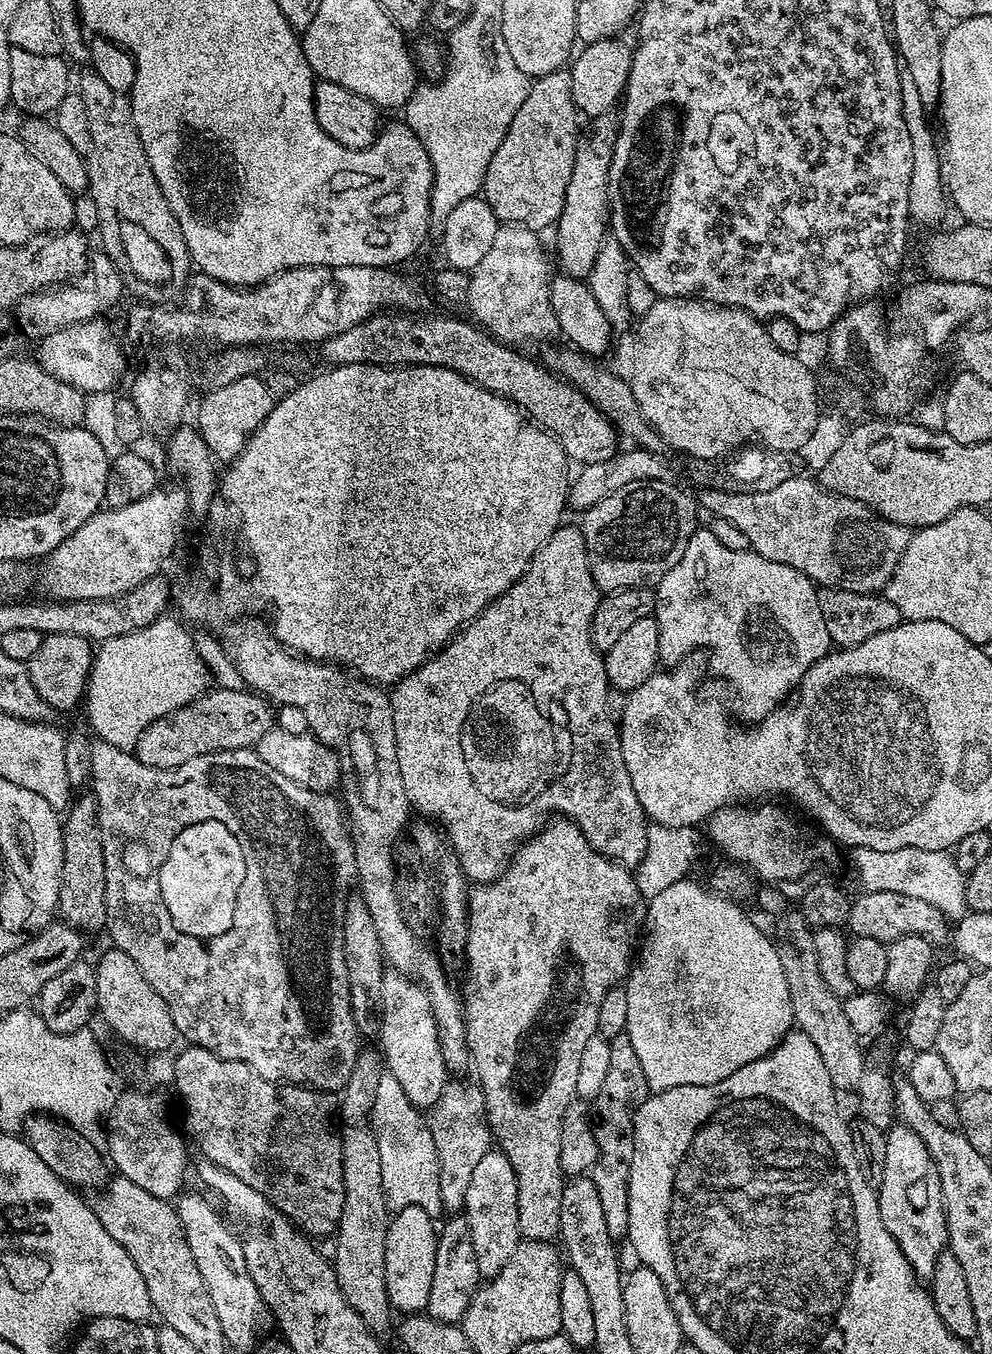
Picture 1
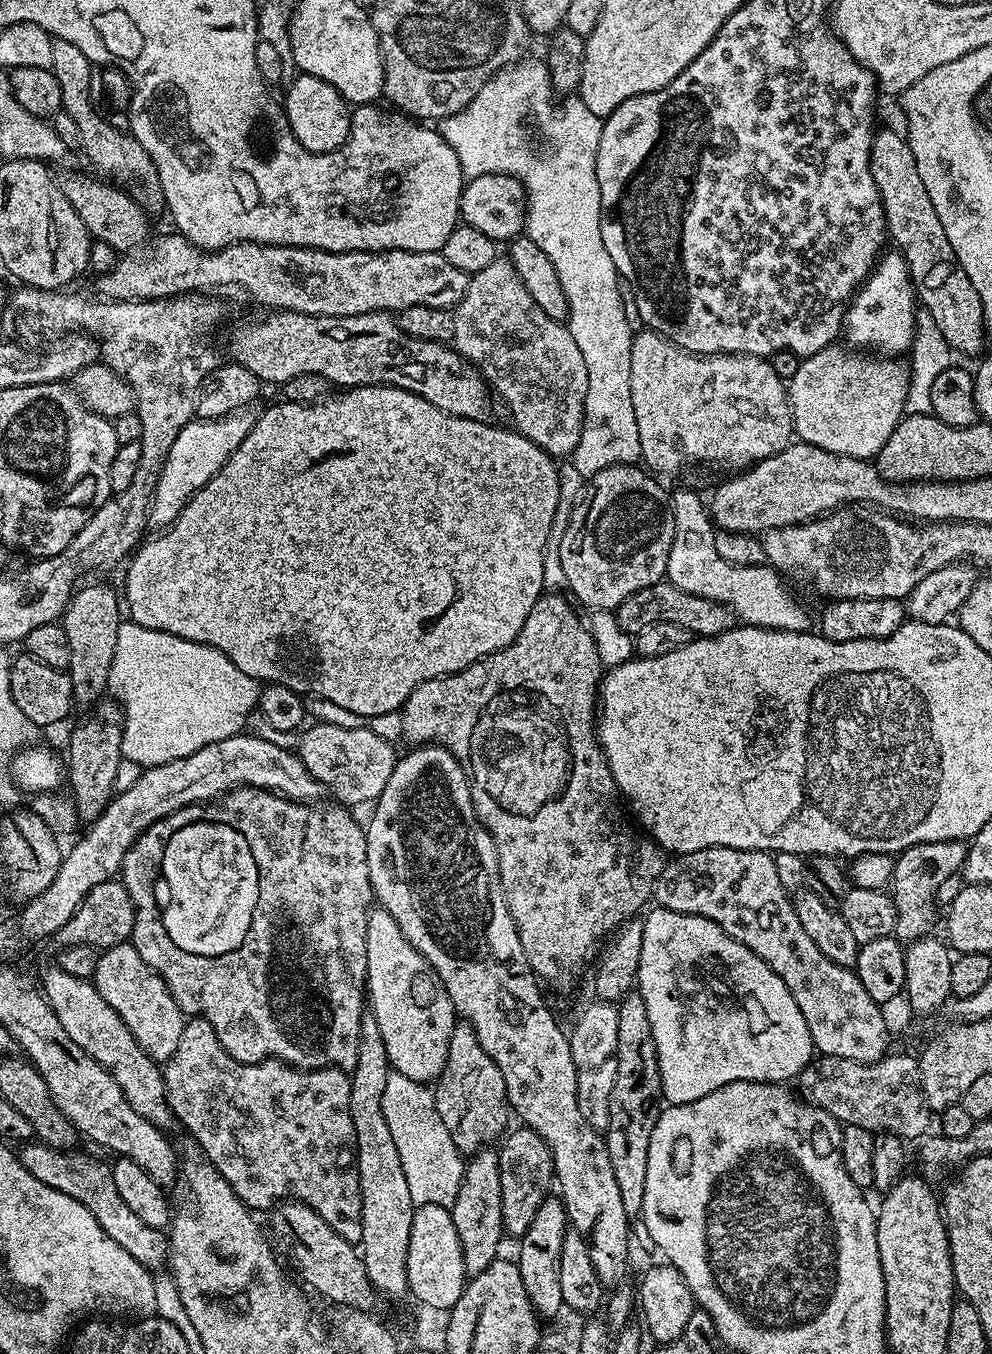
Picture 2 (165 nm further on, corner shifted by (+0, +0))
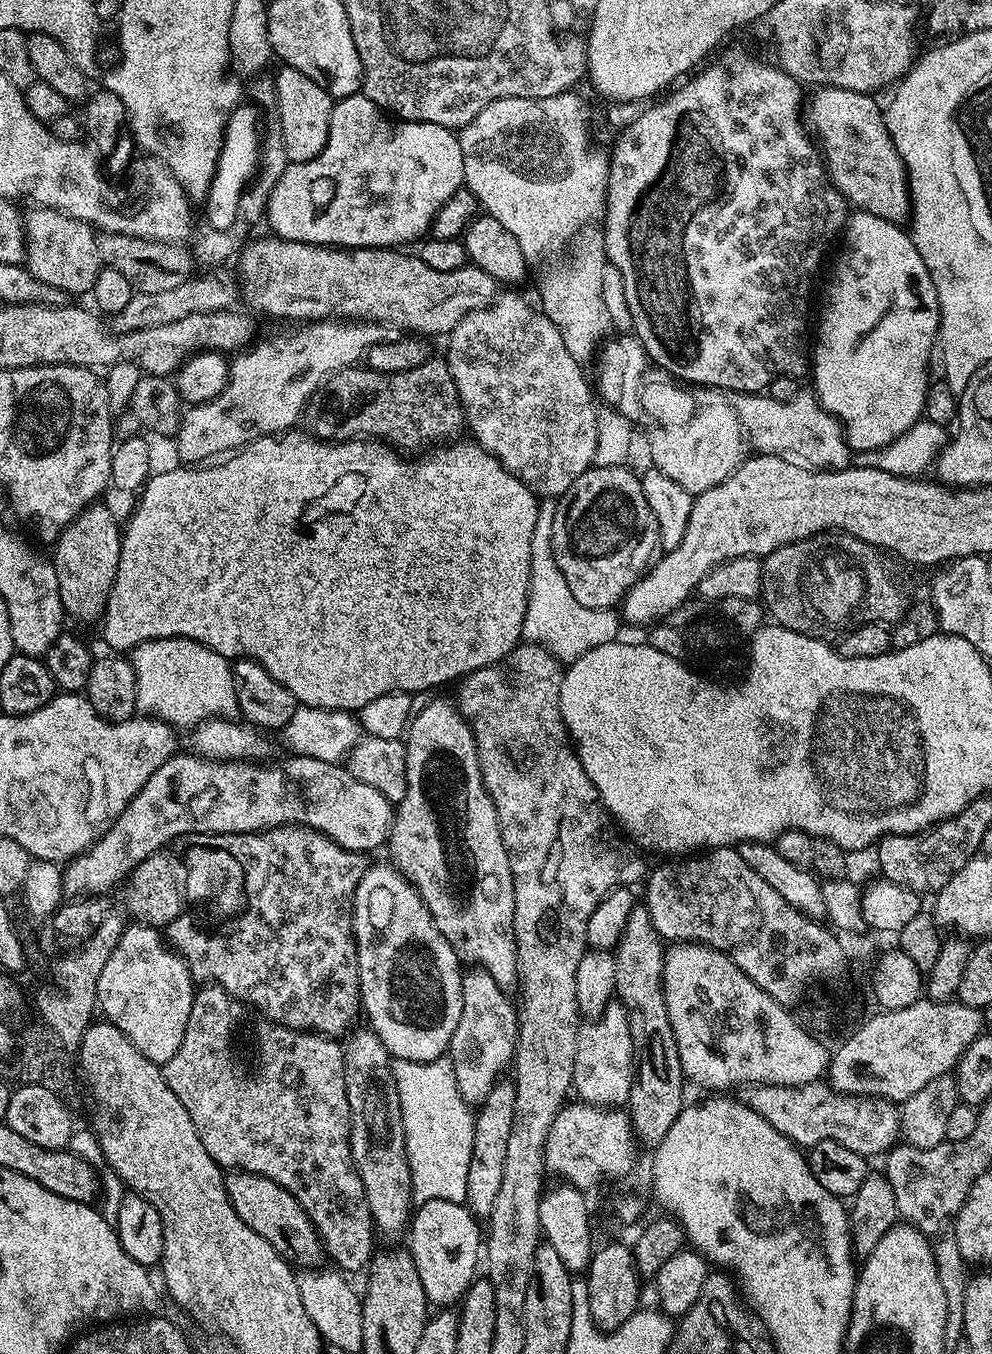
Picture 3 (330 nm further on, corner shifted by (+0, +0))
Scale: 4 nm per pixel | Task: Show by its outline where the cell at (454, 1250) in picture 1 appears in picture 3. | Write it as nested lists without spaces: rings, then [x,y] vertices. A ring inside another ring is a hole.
[[[501,1078],[490,1090],[490,1094],[479,1105],[474,1119],[474,1146],[470,1154],[470,1174],[468,1183],[467,1207],[476,1218],[487,1218],[494,1210],[494,1198],[502,1186],[502,1170],[506,1163],[506,1142],[510,1139],[510,1126],[514,1126],[514,1098],[516,1085],[511,1079]]]

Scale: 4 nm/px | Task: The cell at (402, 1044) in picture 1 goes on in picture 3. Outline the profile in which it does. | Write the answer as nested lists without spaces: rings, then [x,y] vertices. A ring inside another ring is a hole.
[[[373,863],[358,882],[352,899],[352,933],[356,935],[360,1002],[363,1015],[368,1015],[367,1027],[378,1034],[389,1057],[419,1064],[441,1059],[448,1051],[458,1018],[462,1018],[462,962],[434,926],[416,889],[391,863]]]

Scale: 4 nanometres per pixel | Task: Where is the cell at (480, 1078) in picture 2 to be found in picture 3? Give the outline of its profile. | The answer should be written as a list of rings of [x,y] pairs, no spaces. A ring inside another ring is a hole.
[[[479,966],[463,973],[460,989],[462,1018],[458,1018],[458,1026],[454,1026],[446,1056],[452,1062],[452,1073],[460,1097],[469,1106],[479,1106],[484,1103],[497,1080],[505,1075],[504,1067],[513,1063],[518,1035],[518,1010],[508,1001],[509,993]]]

